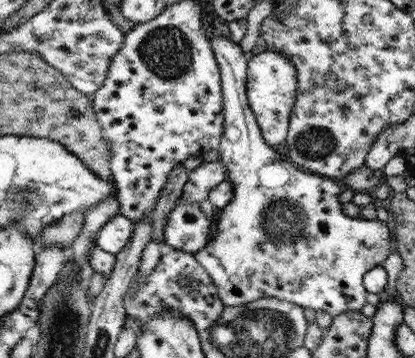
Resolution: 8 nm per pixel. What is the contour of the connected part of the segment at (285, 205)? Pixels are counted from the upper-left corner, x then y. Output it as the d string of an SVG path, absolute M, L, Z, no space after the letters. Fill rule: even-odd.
M211 28L212 46L215 52L217 63L221 72L221 87L224 89L224 114L225 125L224 135L222 135L220 146L218 147L219 160L225 167L225 179L227 179L233 186L233 198L229 201L229 205L223 207L218 217L218 224L216 225L216 235L214 239L210 239L209 244L205 246L200 252L197 252L194 257L196 262L206 270L206 274L210 276L212 284L217 288L218 298L224 305L229 307L238 307L239 305L245 305L258 299L266 297L278 298L282 301L289 301L300 307L306 309L314 309L314 311L325 311L331 316L336 317L347 311L361 310L366 304L366 295L368 295L368 289L365 287L365 276L370 270L373 270L376 266L382 266L382 261L392 253L390 245L390 229L386 222L382 221L370 221L366 223L364 219L355 218L350 219L342 212L342 205L338 201L338 195L340 195L340 187L330 181L330 177L319 176L311 172L306 172L300 167L297 167L292 162L287 162L281 159L279 154L264 141L261 129L257 124L254 112L251 111L248 105L247 98L247 75L248 75L248 62L249 56L242 52L240 44L234 43L232 40L218 35L214 28Z

